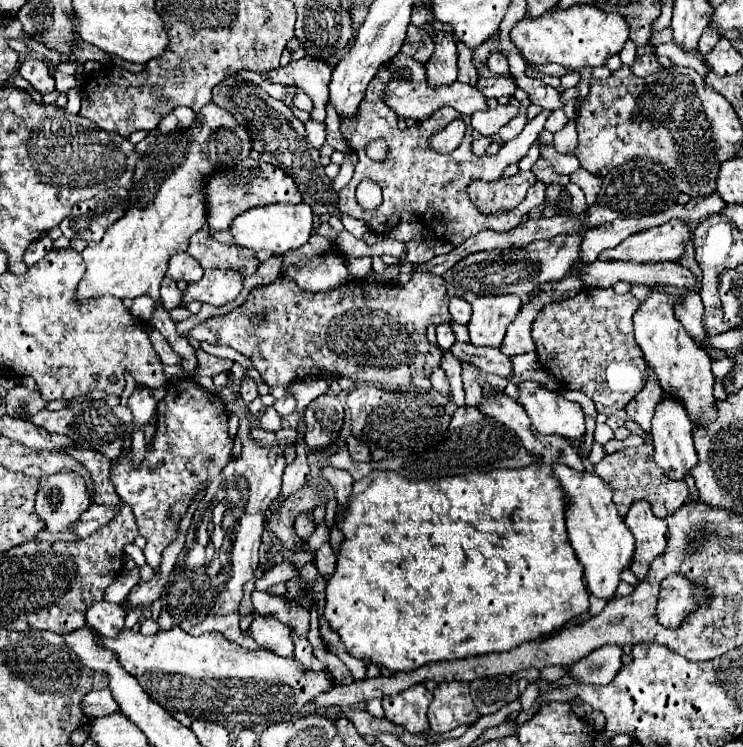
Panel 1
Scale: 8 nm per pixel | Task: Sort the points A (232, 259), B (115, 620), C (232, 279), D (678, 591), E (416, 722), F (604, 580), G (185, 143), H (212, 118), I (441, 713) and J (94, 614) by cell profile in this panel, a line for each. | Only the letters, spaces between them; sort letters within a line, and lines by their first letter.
A
B J
C
D
E
F
G H
I

